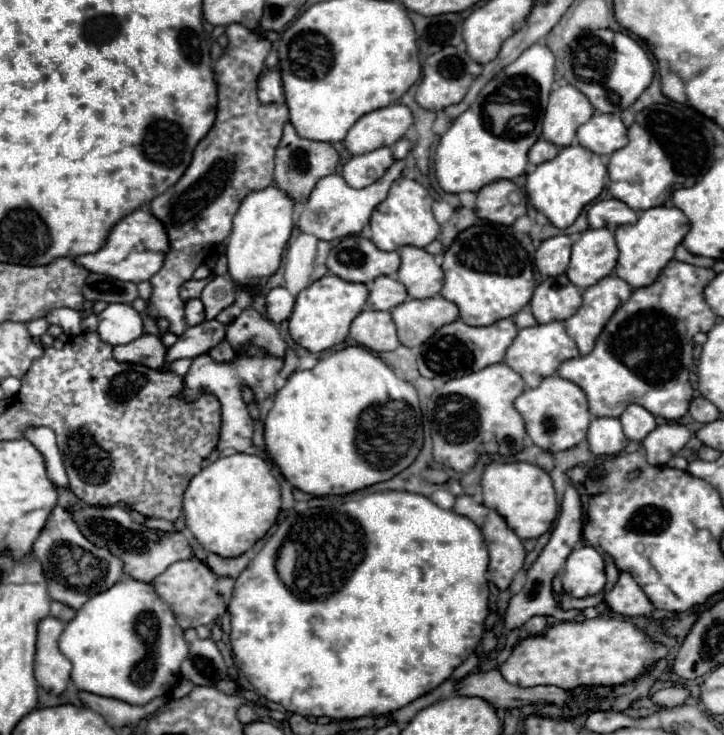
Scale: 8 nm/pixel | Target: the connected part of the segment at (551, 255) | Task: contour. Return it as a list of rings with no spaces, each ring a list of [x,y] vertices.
[[[555,236],[541,242],[535,254],[535,266],[541,276],[557,276],[569,268],[571,260],[571,238],[569,236]]]

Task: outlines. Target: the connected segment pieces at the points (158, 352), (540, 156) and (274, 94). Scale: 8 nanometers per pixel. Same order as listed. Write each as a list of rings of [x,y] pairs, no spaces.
[[[143,334],[141,338],[123,344],[123,346],[115,346],[113,356],[119,362],[135,362],[135,364],[147,364],[149,368],[161,370],[167,366],[167,348],[161,342],[159,336],[155,334]]]
[[[539,138],[539,140],[533,144],[533,148],[529,150],[529,162],[535,164],[535,166],[539,166],[541,162],[553,160],[553,158],[557,156],[557,152],[559,152],[557,146],[553,146],[551,142],[545,142],[543,138]]]
[[[267,70],[259,80],[259,98],[261,102],[283,102],[283,84],[281,84],[281,72],[279,70]]]

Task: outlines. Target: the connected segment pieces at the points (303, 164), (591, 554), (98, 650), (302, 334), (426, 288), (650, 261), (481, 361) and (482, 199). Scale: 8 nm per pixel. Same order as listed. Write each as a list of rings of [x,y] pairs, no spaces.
[[[285,124],[283,130],[283,138],[277,146],[277,156],[275,156],[275,186],[279,190],[283,190],[291,200],[295,200],[297,204],[303,204],[311,190],[315,188],[315,184],[319,182],[319,178],[333,174],[339,166],[339,154],[335,152],[335,148],[327,142],[315,142],[315,140],[307,140],[301,138],[293,124]]]
[[[593,546],[575,548],[561,574],[563,590],[575,598],[595,596],[605,588],[605,562]]]
[[[133,578],[117,582],[117,586],[105,590],[105,594],[97,594],[85,602],[85,606],[65,626],[59,638],[59,650],[73,664],[71,680],[79,690],[137,706],[151,702],[157,696],[167,696],[179,682],[179,666],[187,656],[183,630],[177,626],[171,610],[161,602],[161,598],[157,598],[149,584]]]
[[[327,274],[319,280],[315,280],[309,288],[299,292],[293,314],[289,318],[289,334],[291,338],[307,348],[309,352],[323,352],[327,348],[333,348],[335,344],[343,342],[349,334],[349,326],[355,320],[355,316],[363,310],[367,302],[369,290],[365,284],[353,284],[345,282],[333,274]]]
[[[403,246],[401,268],[397,272],[397,280],[407,288],[411,298],[427,300],[441,292],[443,286],[443,270],[435,264],[435,258],[417,246]]]
[[[659,206],[659,208],[649,208],[641,212],[639,220],[633,226],[619,226],[615,230],[619,257],[614,274],[621,280],[629,282],[629,286],[633,288],[651,286],[659,278],[667,262],[673,260],[675,248],[681,244],[687,232],[689,232],[689,220],[675,206]]]
[[[505,318],[505,320],[495,322],[493,326],[485,326],[485,328],[465,326],[465,322],[455,320],[451,324],[439,328],[433,334],[433,338],[427,344],[423,344],[423,360],[435,374],[441,374],[445,378],[459,378],[463,374],[503,362],[505,350],[511,346],[517,332],[519,330],[511,318]]]
[[[497,180],[497,182],[485,186],[485,188],[481,188],[477,192],[475,214],[479,218],[483,218],[483,220],[489,220],[489,222],[495,222],[495,224],[503,224],[503,226],[511,226],[519,216],[527,214],[527,196],[511,180]]]

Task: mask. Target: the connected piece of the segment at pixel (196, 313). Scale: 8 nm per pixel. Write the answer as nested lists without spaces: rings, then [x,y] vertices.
[[[199,298],[195,300],[189,300],[185,304],[185,320],[189,326],[195,326],[195,324],[201,324],[205,320],[205,306]]]

